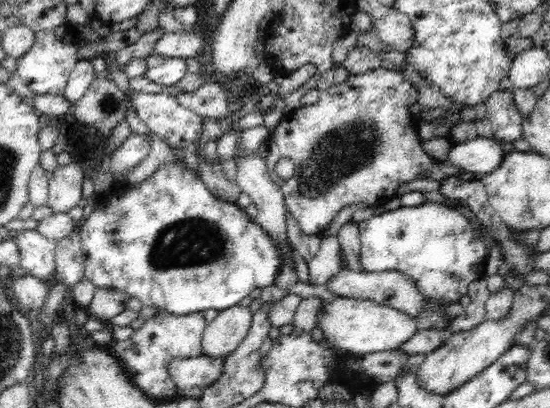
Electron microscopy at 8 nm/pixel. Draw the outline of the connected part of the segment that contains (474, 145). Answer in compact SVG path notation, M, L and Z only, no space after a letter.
M476 137L463 143L454 142L447 164L451 164L464 171L476 174L489 174L495 170L501 162L506 152L495 138Z

